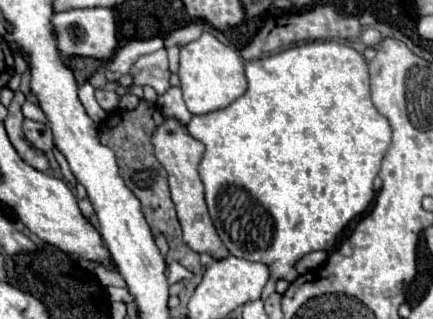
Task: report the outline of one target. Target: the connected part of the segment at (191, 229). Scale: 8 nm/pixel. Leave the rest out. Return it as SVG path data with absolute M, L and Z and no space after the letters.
M165 119L165 123L153 133L153 147L155 147L155 157L159 163L165 167L167 177L169 177L169 189L171 189L171 199L177 209L177 217L183 229L183 241L187 247L191 247L197 253L209 253L213 259L225 259L229 251L221 243L213 221L207 213L205 205L205 195L203 195L203 183L199 177L199 161L203 157L203 143L195 141L187 129L177 123L175 119Z

